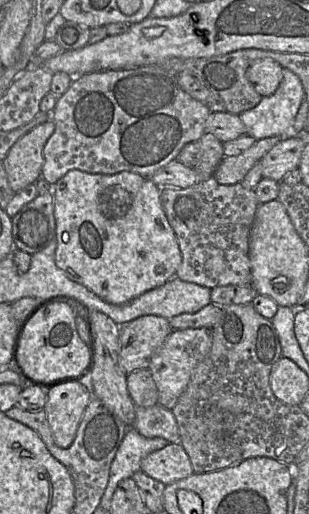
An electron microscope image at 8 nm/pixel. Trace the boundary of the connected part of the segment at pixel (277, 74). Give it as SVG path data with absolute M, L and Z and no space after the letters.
M270 58L253 61L246 70L246 77L262 96L271 96L283 78L283 67Z

